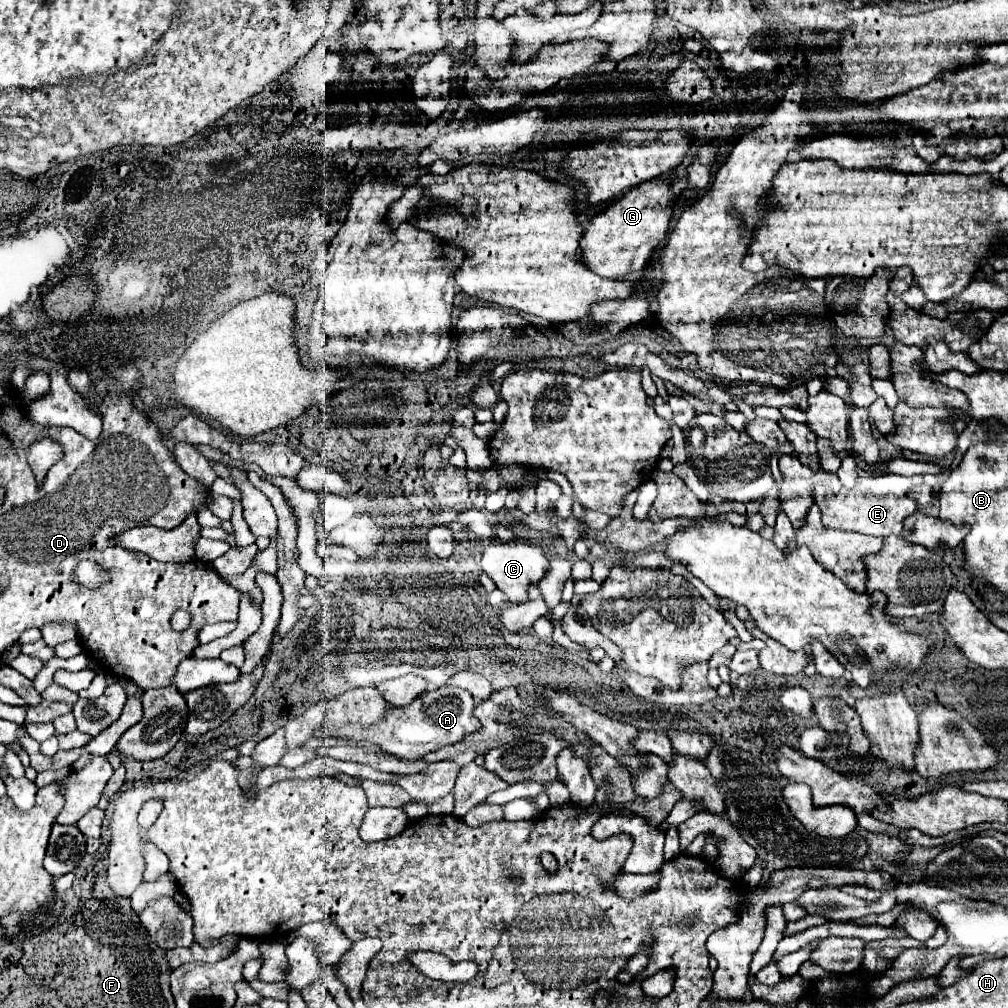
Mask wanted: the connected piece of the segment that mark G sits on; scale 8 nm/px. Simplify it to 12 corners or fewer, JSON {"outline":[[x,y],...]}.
{"outline":[[646,181],[584,225],[582,263],[620,279],[644,269],[674,195]]}

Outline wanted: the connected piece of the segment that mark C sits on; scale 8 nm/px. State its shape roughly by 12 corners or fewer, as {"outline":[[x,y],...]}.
{"outline":[[526,543],[486,547],[482,571],[510,603],[528,599],[548,559]]}

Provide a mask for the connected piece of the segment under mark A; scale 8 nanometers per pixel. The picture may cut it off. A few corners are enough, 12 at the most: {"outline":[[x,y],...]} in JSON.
{"outline":[[422,693],[370,729],[400,761],[454,745],[482,729],[470,693]]}

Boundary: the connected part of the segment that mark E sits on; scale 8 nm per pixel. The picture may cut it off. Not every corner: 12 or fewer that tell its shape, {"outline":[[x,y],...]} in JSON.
{"outline":[[879,473],[879,493],[814,489],[824,525],[900,535],[918,511],[901,475]]}

